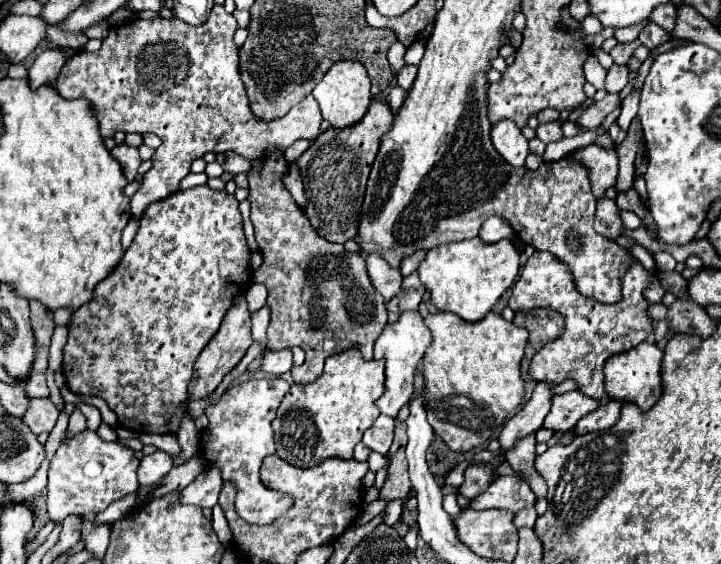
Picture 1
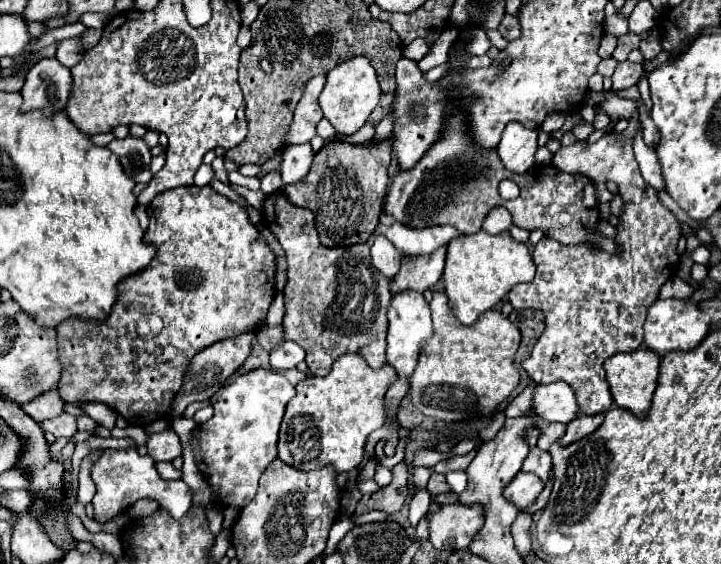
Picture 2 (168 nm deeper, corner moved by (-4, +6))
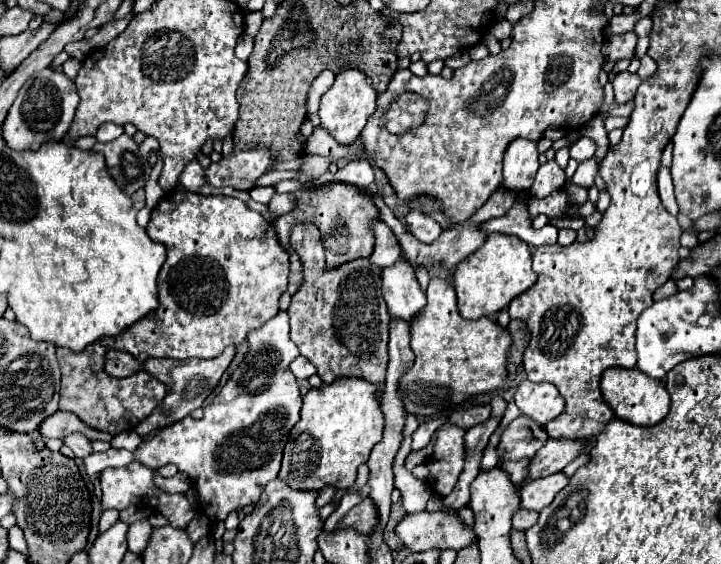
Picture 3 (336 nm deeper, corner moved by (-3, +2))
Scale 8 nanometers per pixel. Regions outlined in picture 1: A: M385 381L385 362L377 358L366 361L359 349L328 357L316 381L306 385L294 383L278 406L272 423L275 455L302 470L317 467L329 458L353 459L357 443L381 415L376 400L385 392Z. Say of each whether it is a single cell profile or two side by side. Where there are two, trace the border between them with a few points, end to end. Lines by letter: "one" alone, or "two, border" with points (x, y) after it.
A: one

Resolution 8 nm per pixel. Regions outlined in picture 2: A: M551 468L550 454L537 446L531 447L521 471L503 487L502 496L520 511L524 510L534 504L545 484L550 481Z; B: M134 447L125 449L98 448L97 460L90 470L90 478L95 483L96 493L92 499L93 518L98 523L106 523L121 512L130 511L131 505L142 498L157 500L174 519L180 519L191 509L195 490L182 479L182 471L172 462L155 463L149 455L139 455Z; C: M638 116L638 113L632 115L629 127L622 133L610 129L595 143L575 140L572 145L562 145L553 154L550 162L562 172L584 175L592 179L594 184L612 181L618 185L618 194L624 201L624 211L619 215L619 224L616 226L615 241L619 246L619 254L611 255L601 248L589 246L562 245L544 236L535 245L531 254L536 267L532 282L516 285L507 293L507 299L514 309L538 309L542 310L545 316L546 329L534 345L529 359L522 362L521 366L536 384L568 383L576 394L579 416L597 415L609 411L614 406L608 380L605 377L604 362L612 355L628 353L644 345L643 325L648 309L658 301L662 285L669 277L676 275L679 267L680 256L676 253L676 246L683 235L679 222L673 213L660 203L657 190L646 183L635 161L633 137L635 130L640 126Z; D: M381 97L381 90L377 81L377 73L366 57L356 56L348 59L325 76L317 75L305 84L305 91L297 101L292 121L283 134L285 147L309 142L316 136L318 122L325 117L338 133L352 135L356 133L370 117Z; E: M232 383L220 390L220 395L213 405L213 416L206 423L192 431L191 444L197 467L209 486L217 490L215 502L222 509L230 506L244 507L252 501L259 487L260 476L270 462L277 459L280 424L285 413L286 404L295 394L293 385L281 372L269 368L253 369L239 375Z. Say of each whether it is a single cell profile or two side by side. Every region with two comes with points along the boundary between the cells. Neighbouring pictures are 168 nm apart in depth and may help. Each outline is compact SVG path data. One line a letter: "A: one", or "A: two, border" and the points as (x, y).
A: two, border (521, 471), (533, 472), (544, 484)
B: two, border (156, 463), (154, 465), (155, 470), (163, 479), (181, 479)
C: one
D: two, border (325, 76), (318, 98), (318, 104), (323, 116)
E: one

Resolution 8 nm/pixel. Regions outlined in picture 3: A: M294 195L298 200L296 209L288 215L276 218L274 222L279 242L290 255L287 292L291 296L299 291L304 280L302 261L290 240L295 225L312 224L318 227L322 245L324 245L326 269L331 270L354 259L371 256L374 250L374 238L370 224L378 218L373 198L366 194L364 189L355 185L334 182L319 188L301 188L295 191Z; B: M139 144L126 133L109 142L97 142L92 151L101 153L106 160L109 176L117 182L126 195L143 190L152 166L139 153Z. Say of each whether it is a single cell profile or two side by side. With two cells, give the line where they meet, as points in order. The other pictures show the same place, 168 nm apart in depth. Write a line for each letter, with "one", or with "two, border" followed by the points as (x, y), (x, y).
A: one
B: one

